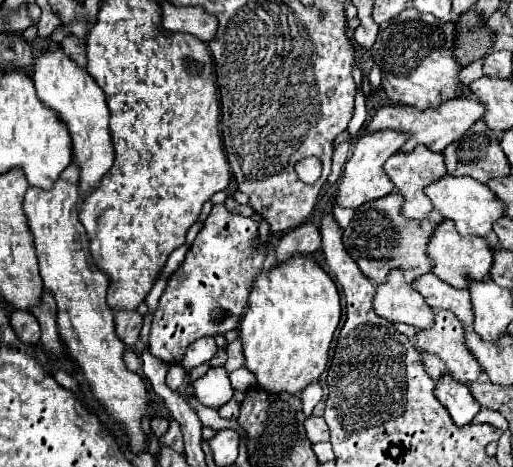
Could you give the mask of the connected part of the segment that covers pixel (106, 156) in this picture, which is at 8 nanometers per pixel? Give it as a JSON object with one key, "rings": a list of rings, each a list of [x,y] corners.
{"rings":[[[62,50],[42,54],[34,64],[32,74],[40,102],[54,110],[60,122],[66,124],[72,138],[72,162],[80,168],[80,194],[86,198],[94,188],[98,188],[102,176],[114,162],[112,138],[108,132],[108,106],[106,96],[100,86],[88,76],[84,68],[78,68]]]}

